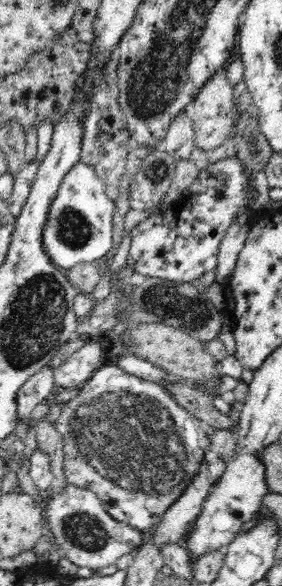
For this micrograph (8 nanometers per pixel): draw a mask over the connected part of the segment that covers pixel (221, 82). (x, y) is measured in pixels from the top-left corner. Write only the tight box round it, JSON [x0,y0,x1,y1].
[189,72,237,151]

